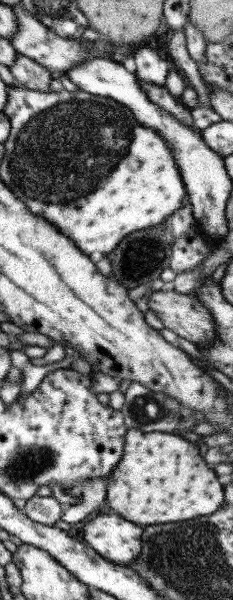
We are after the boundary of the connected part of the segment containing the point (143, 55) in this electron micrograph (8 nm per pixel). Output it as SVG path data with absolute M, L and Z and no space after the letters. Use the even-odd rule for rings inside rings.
M145 45L138 47L130 57L130 64L139 81L163 86L169 67L167 67L167 61L161 59L154 49Z

